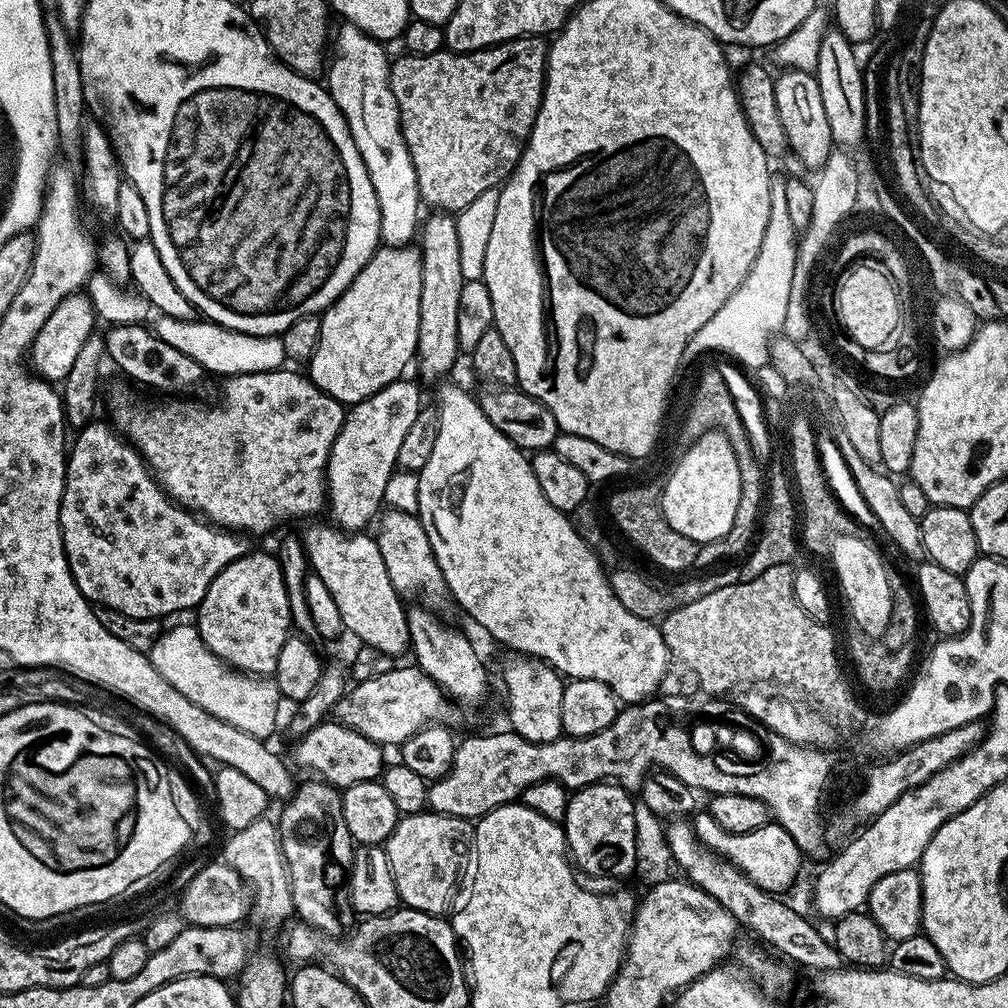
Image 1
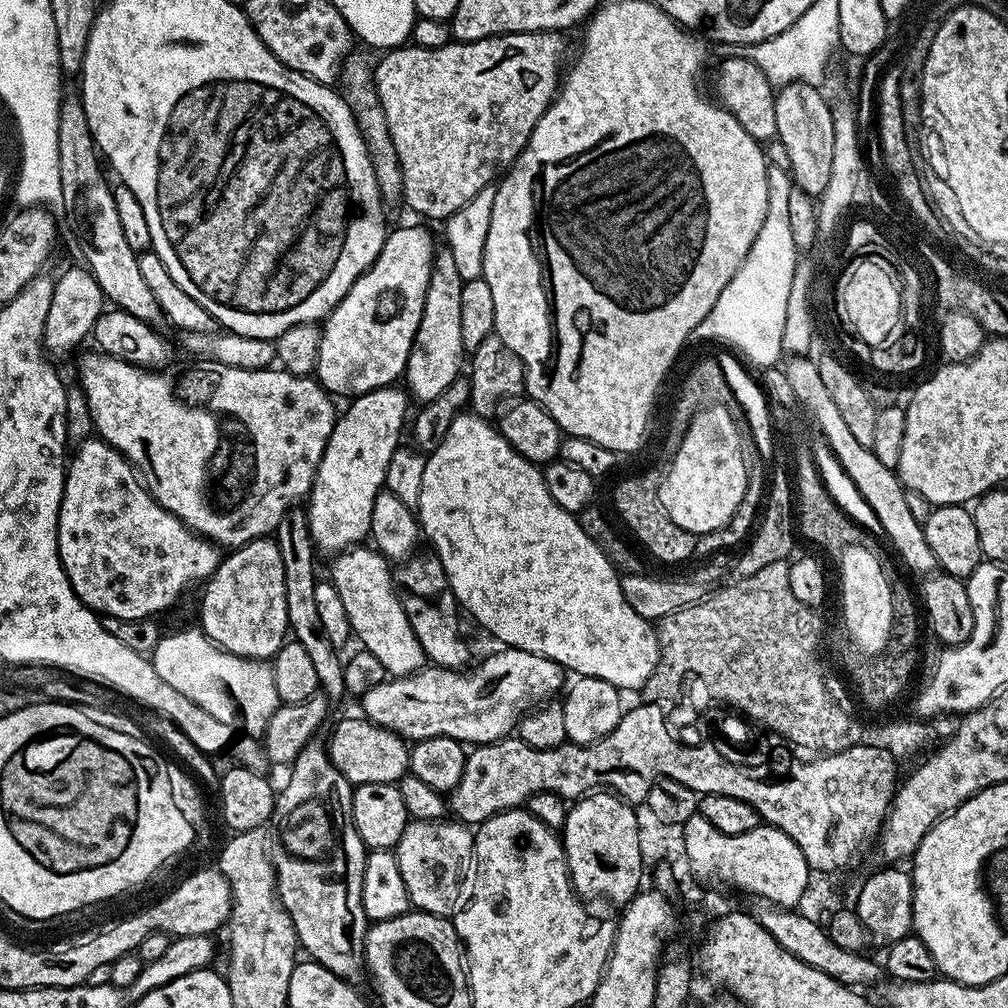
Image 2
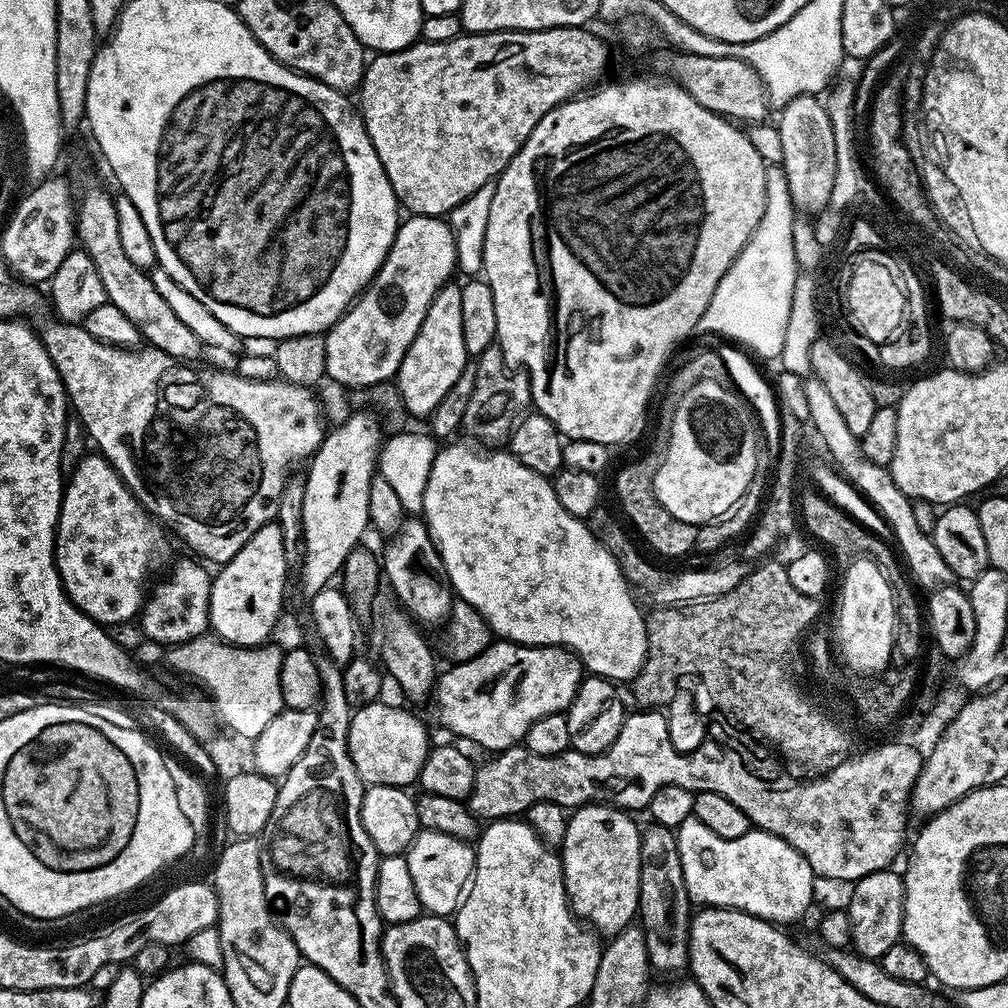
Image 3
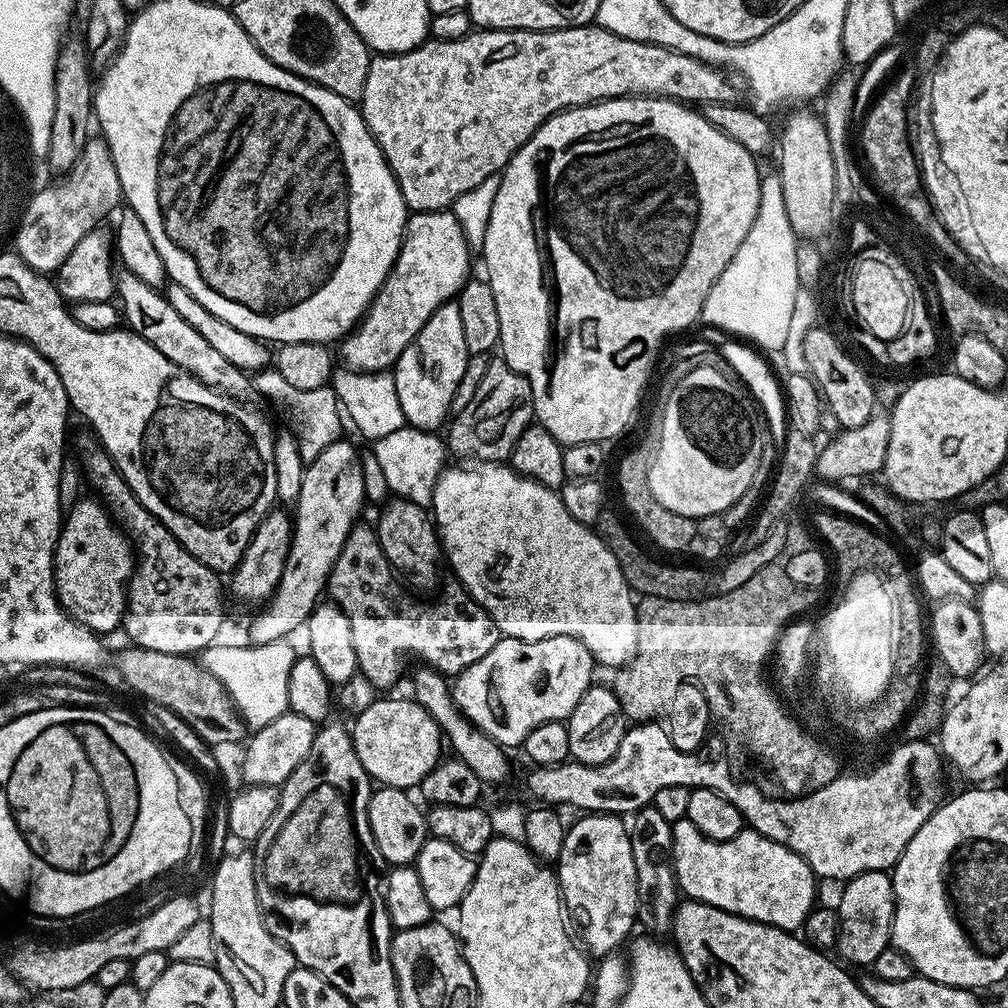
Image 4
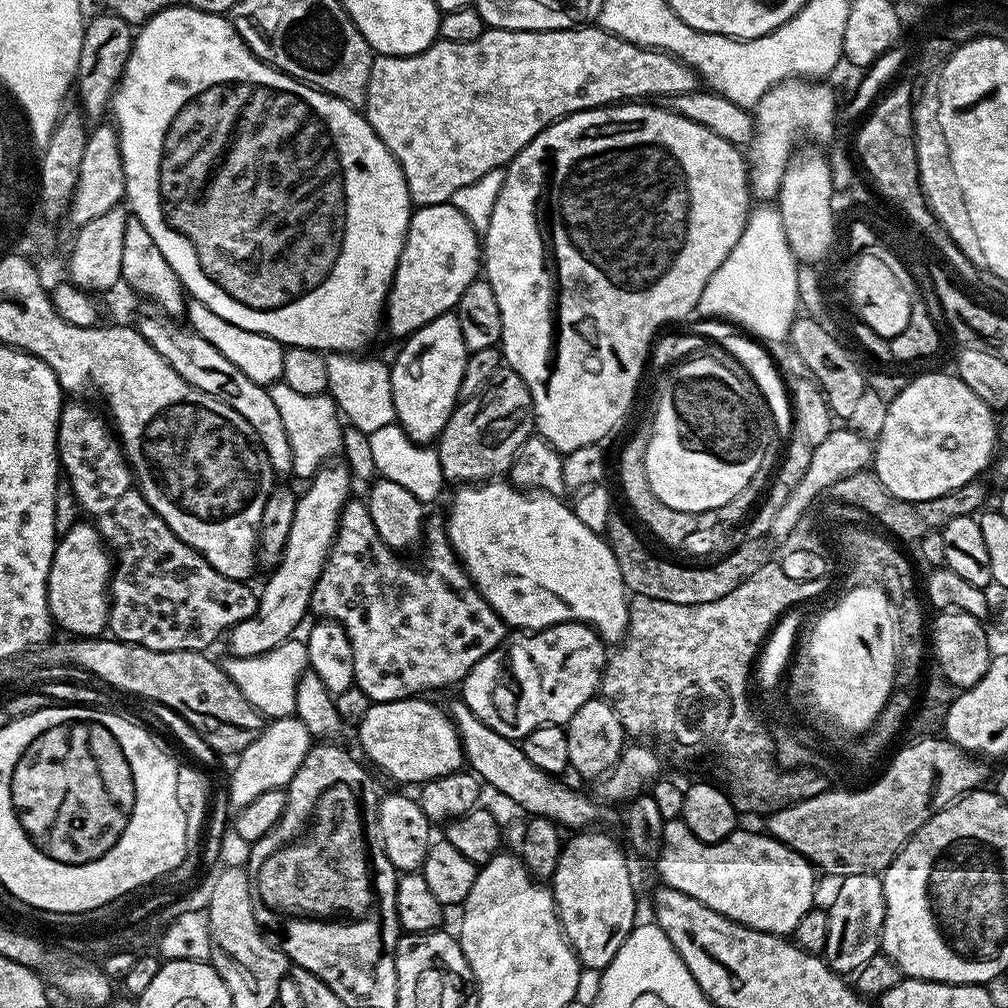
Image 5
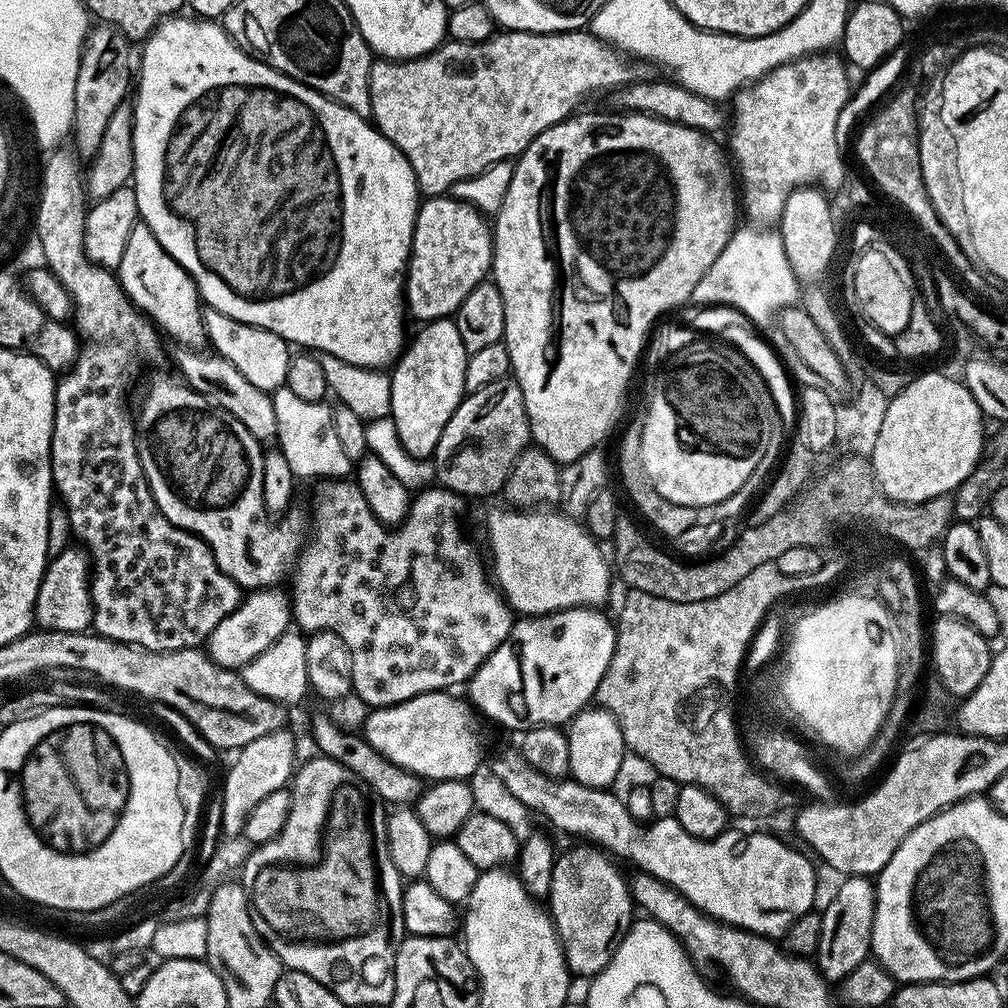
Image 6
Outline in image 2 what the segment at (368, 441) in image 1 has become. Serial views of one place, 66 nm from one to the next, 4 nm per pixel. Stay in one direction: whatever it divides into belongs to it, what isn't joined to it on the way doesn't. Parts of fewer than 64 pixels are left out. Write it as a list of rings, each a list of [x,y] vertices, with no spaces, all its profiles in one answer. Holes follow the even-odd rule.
[[[400,386],[375,388],[355,397],[349,404],[352,405],[345,412],[343,409],[337,415],[326,450],[314,465],[316,477],[312,480],[312,493],[306,503],[312,542],[321,553],[339,554],[359,545],[363,541],[360,539],[371,533],[374,498],[378,498],[385,487],[390,458],[401,447],[400,431],[403,428],[405,431],[409,419],[410,396]]]

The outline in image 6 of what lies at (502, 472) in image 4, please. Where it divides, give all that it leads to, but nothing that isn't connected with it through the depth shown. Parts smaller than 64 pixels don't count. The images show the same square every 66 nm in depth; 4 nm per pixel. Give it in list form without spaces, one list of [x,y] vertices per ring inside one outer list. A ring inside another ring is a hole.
[[[511,506],[503,507],[496,508],[489,514],[484,528],[488,531],[488,552],[492,555],[492,564],[490,560],[491,575],[494,577],[494,583],[500,595],[508,601],[508,606],[513,613],[524,618],[531,618],[533,616],[548,616],[552,612],[561,612],[567,608],[596,608],[600,606],[600,603],[608,596],[608,568],[610,572],[610,564],[609,561],[608,564],[604,561],[604,556],[600,553],[601,545],[589,534],[583,523],[577,522],[573,517],[560,510],[517,510]]]

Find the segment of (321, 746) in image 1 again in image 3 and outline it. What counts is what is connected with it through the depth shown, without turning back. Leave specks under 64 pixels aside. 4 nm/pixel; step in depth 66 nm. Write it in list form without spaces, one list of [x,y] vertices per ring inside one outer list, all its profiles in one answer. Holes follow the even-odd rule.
[[[377,702],[355,709],[348,731],[348,753],[365,785],[389,784],[408,788],[420,778],[422,762],[426,762],[430,741],[424,724],[404,708]]]

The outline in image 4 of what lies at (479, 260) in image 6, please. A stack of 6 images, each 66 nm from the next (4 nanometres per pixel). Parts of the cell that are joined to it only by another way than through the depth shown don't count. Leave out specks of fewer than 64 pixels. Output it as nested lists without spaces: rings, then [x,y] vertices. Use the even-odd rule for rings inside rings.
[[[451,210],[443,212],[414,212],[404,226],[404,240],[400,244],[400,253],[388,270],[388,276],[376,292],[359,324],[339,341],[343,367],[356,372],[382,372],[391,369],[396,360],[410,346],[410,342],[426,326],[430,314],[443,304],[449,303],[459,293],[464,281],[469,279],[468,255],[470,249],[462,234],[462,226]]]

